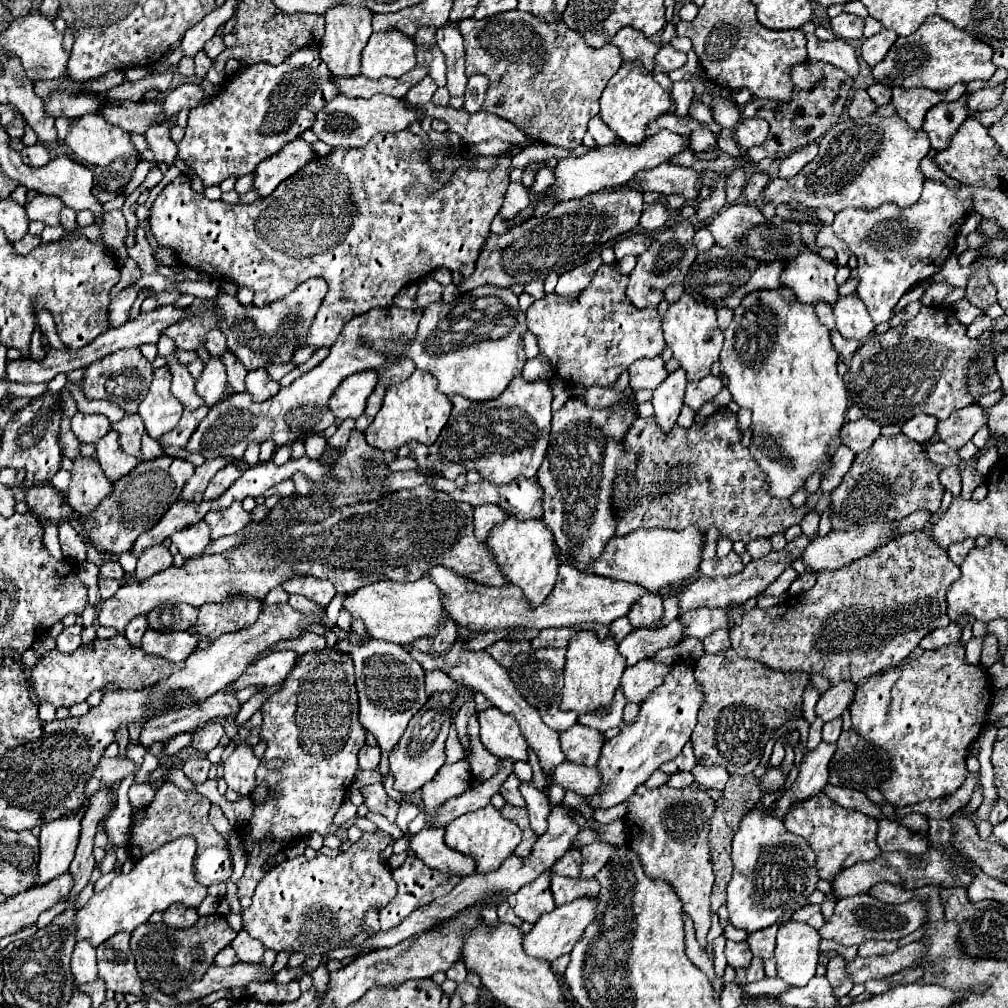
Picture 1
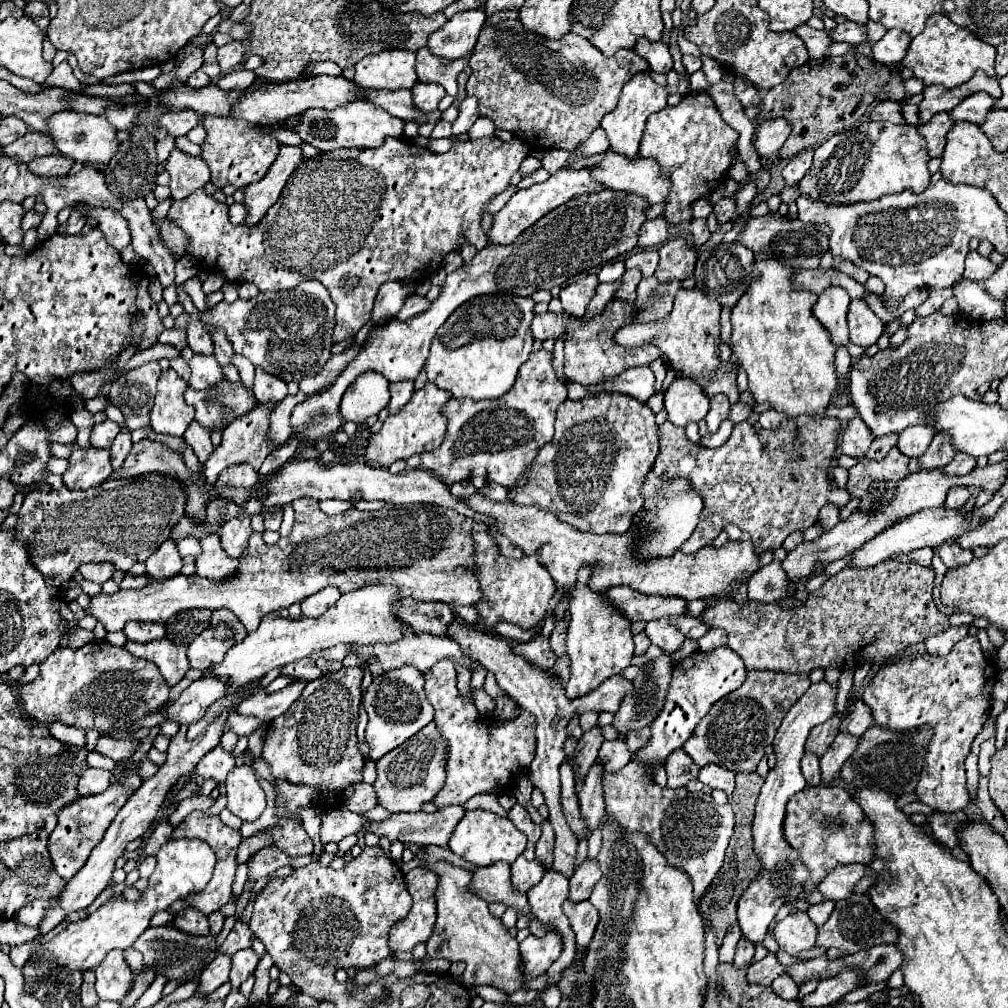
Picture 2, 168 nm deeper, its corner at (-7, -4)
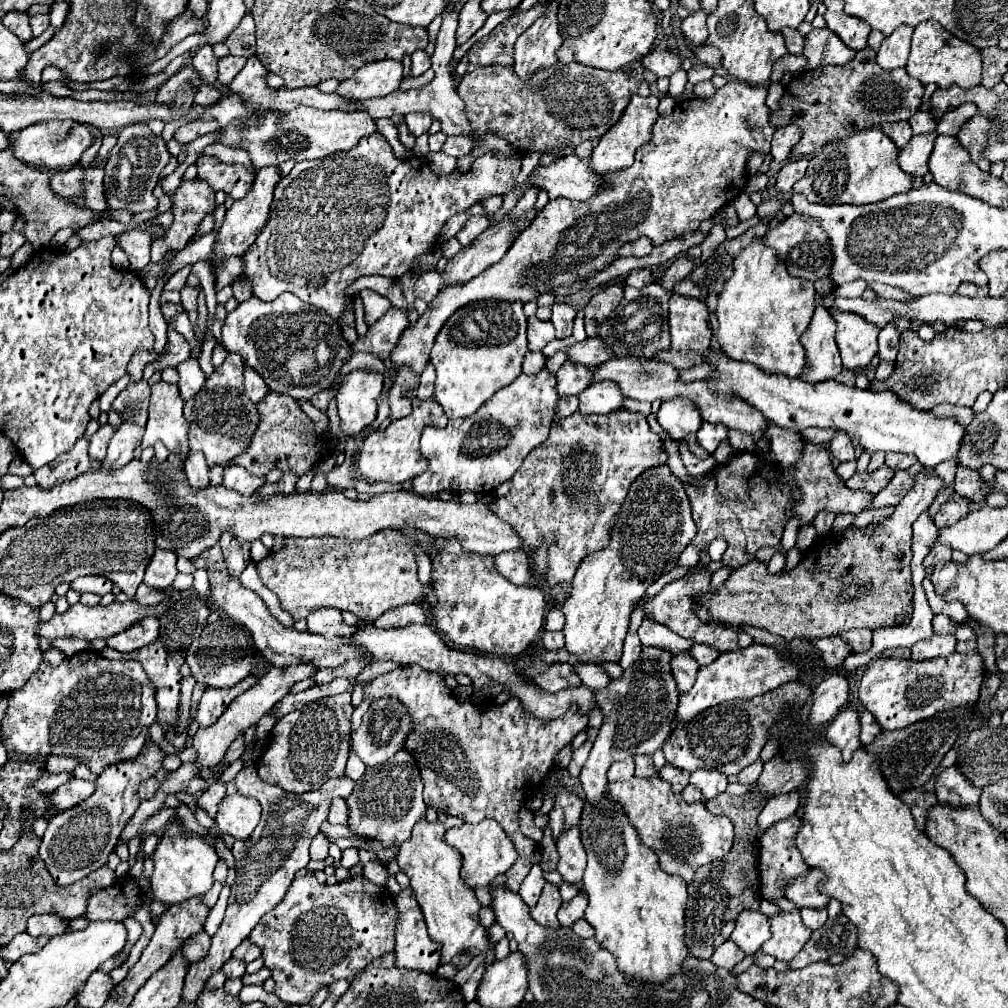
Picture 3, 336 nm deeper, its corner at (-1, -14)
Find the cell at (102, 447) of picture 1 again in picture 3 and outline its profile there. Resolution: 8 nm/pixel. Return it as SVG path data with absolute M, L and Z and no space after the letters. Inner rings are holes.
M123 422L111 442L109 442L109 450L107 450L107 456L103 460L103 466L105 468L121 468L125 464L129 464L133 460L133 450L141 444L143 440L143 428L135 426L135 424L129 424L129 422Z

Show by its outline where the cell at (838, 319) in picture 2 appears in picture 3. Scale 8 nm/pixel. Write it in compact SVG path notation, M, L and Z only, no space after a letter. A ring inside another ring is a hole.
M823 304L815 308L813 322L809 330L803 334L803 346L807 356L807 366L803 370L801 380L805 382L821 382L835 378L841 370L841 356L835 344L835 320L827 312Z

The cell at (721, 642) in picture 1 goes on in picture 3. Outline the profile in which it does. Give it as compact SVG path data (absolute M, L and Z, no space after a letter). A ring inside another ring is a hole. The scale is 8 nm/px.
M695 642L693 648L689 650L689 656L693 656L699 662L699 666L705 666L705 664L711 664L719 656L719 650L715 650L707 644L697 644Z

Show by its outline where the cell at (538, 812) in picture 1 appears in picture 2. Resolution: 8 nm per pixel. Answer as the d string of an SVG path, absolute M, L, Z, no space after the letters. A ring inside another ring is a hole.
M545 820L545 822L541 824L541 830L543 830L543 834L541 834L539 842L537 842L537 850L535 850L535 854L537 854L537 860L541 860L541 862L549 868L551 862L553 862L553 844L555 844L555 834L553 834L553 828L551 828L549 820Z

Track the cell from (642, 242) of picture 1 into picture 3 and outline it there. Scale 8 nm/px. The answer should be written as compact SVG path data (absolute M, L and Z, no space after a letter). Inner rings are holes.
M651 268L633 270L633 272L627 276L627 280L625 280L625 284L627 284L627 286L633 286L633 288L643 288L643 286L647 286L647 284L651 284L651 282L653 282L653 272L651 272Z

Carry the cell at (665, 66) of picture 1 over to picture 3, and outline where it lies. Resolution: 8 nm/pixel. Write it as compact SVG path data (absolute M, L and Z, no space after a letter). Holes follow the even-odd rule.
M695 64L689 72L687 72L687 78L691 84L697 84L697 82L703 82L703 80L711 80L715 74L713 68L705 66L705 64Z

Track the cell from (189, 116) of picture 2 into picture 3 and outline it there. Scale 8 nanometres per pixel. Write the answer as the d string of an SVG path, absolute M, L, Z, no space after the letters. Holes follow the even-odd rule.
M209 120L209 122L191 122L187 126L183 126L181 130L177 130L175 134L175 140L181 142L181 144L187 144L187 142L193 142L195 138L199 136L205 136L205 134L211 134L211 132L217 132L217 122L215 120Z

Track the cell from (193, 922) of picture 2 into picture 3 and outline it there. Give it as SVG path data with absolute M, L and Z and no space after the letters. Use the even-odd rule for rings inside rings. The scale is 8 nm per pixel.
M199 932L183 942L183 954L193 964L193 962L203 960L207 956L209 944L211 944L211 936L207 932Z

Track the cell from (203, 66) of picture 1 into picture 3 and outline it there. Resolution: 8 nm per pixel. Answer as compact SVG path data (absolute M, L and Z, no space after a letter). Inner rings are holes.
M205 44L205 46L201 46L197 52L195 52L195 56L193 56L193 60L191 60L191 64L193 64L193 68L201 74L201 78L205 80L205 82L209 82L209 84L215 84L217 82L217 58L215 58L215 54L213 54L213 48L209 46L209 44Z

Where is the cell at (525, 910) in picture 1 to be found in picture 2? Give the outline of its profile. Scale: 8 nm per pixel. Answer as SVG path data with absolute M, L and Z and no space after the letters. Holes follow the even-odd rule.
M549 870L543 876L543 880L527 892L531 916L543 926L551 926L557 932L561 932L566 942L562 954L546 972L548 986L555 985L560 980L562 971L572 964L576 954L575 932L561 910L561 904L565 902L567 894L569 894L569 878L565 878L555 870Z

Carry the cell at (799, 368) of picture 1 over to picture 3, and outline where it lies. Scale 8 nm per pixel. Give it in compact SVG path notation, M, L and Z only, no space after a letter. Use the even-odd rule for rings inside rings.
M753 238L747 248L733 256L733 276L717 296L719 330L715 338L731 360L753 362L773 374L801 376L807 364L801 336L811 324L813 310L813 282L791 276L777 252L765 246L763 238Z

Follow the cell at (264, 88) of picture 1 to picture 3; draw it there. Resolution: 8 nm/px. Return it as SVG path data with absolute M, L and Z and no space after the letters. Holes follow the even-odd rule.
M201 156L197 160L197 168L199 168L199 180L211 184L215 192L223 190L233 200L241 200L249 192L255 180L255 172L239 164L223 164L215 156Z

